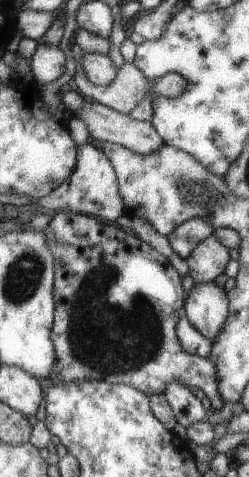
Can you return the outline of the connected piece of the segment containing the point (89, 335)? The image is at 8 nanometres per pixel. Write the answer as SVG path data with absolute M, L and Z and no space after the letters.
M58 211L54 213L54 218L49 222L45 229L45 238L47 238L47 246L55 258L55 280L54 280L54 321L51 329L51 340L53 340L53 348L55 348L55 366L51 370L49 378L53 380L54 384L66 382L85 382L86 380L100 380L111 384L126 384L140 390L147 396L155 396L155 394L164 394L167 385L170 381L181 381L189 388L197 388L203 390L205 396L210 399L211 406L221 408L223 406L223 398L219 398L219 388L217 388L215 364L213 364L207 357L199 357L195 354L187 354L183 352L180 343L178 342L176 334L176 326L180 319L179 311L184 306L186 295L183 292L181 285L182 278L179 273L169 261L169 258L153 249L148 243L141 240L133 232L117 228L117 225L110 224L98 220L94 216L86 214L77 214L71 211Z

